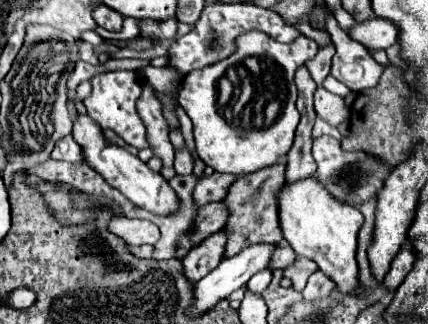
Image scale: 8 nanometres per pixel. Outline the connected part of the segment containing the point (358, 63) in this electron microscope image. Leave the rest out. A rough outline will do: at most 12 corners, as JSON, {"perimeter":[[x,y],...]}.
{"perimeter":[[328,17],[336,47],[330,75],[356,93],[376,87],[384,67]]}

